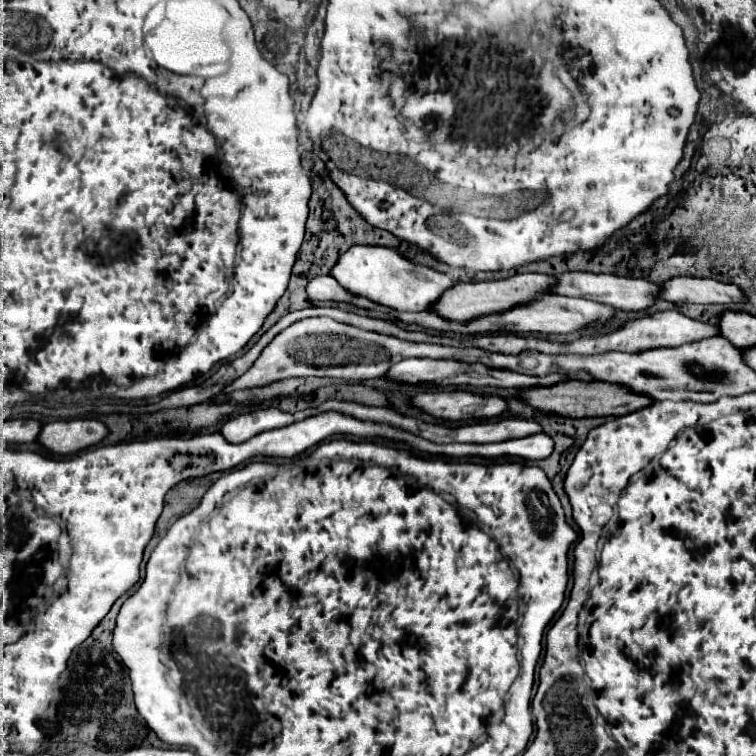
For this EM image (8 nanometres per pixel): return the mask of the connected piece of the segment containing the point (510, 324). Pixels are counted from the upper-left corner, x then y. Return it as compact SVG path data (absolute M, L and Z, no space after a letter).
M547 295L547 297L535 297L535 301L529 301L527 305L515 305L515 309L507 309L507 313L491 313L487 317L479 317L479 321L467 321L467 325L463 325L463 321L443 321L443 317L439 317L439 313L427 313L427 311L419 311L419 313L397 313L397 319L405 321L405 323L417 323L421 327L427 329L435 329L435 331L453 331L453 333L463 333L463 335L471 335L471 333L491 333L491 331L541 331L541 333L571 333L577 329L583 329L587 325L593 327L601 327L603 323L607 323L613 317L611 307L595 303L595 301L587 301L587 299L571 299L571 297L559 297L559 295Z

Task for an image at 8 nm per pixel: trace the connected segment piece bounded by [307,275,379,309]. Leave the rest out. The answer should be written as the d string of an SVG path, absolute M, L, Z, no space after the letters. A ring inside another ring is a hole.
M321 275L321 277L311 279L309 285L307 285L307 295L313 301L345 301L345 303L357 305L361 309L375 309L375 307L379 307L377 303L367 301L367 299L363 299L359 295L353 295L351 291L343 289L335 281L335 277L331 277L331 275Z

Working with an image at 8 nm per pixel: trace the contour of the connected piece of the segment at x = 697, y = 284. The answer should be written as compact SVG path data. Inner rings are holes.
M671 277L663 281L661 301L671 301L675 305L683 303L733 303L745 301L737 285L725 285L715 279L695 279L695 277Z

